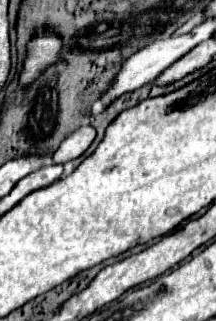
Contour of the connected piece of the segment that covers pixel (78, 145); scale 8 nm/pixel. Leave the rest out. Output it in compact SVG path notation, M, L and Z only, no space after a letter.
M92 126L76 128L62 140L60 148L54 152L54 156L52 156L54 164L66 164L66 162L78 158L80 154L84 154L88 150L88 146L92 144L94 138L96 138L96 130Z

